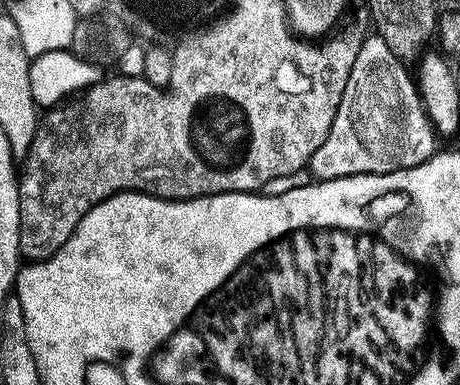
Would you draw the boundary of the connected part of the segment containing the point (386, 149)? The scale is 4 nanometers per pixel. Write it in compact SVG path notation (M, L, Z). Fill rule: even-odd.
M376 34L363 39L362 49L356 58L356 66L350 68L348 86L344 90L344 98L340 102L340 110L336 114L336 122L332 122L332 134L328 134L328 142L316 150L310 159L309 173L315 181L343 180L349 176L383 176L389 172L407 172L410 168L418 168L428 162L439 151L440 137L430 119L426 117L426 108L418 94L415 77L407 65L392 50L388 50L388 42L381 40Z

